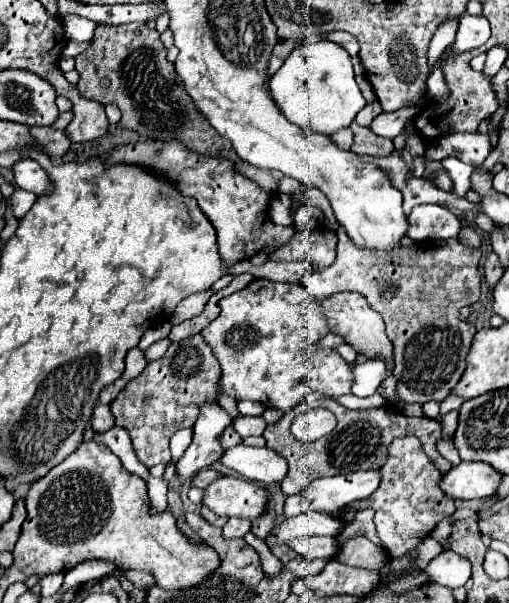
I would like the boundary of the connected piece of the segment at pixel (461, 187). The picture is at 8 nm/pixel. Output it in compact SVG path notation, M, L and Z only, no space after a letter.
M446 158L446 160L442 160L442 166L446 168L446 172L450 174L450 178L454 182L452 194L458 198L464 198L466 192L470 190L470 176L472 176L474 168L460 162L458 158Z

